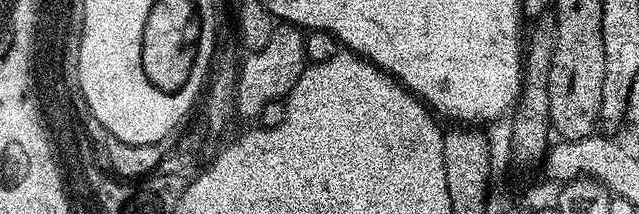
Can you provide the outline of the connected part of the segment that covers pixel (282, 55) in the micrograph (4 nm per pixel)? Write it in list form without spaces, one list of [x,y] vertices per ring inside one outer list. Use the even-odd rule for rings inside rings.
[[[290,24],[276,25],[273,36],[269,36],[265,48],[248,53],[238,67],[237,97],[234,109],[243,118],[258,119],[265,104],[286,99],[287,93],[297,84],[308,65],[305,52],[305,34],[300,27]]]

